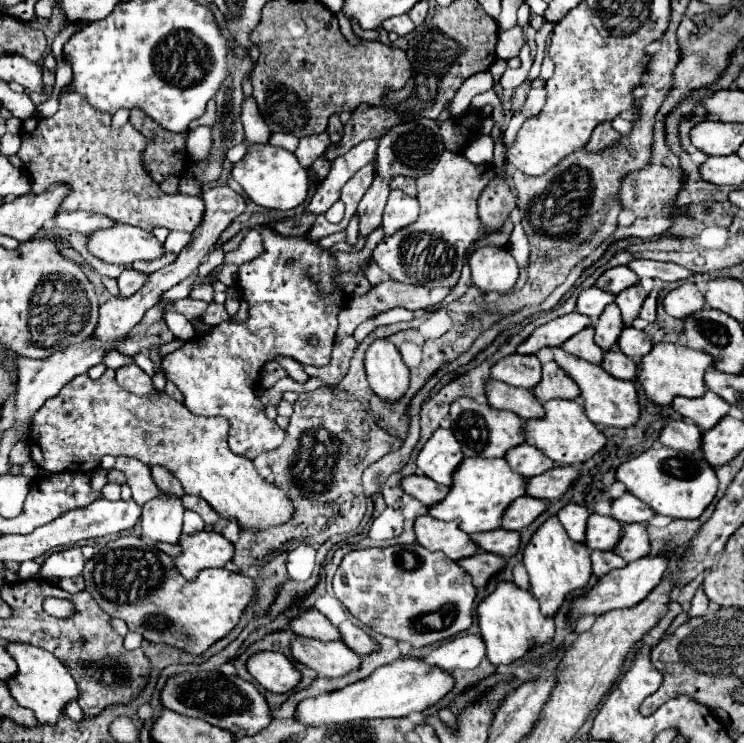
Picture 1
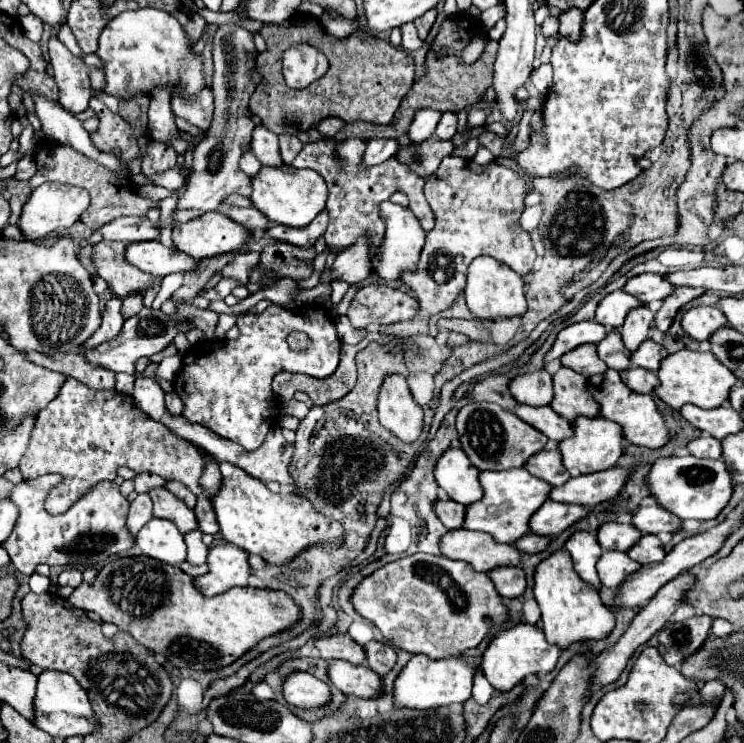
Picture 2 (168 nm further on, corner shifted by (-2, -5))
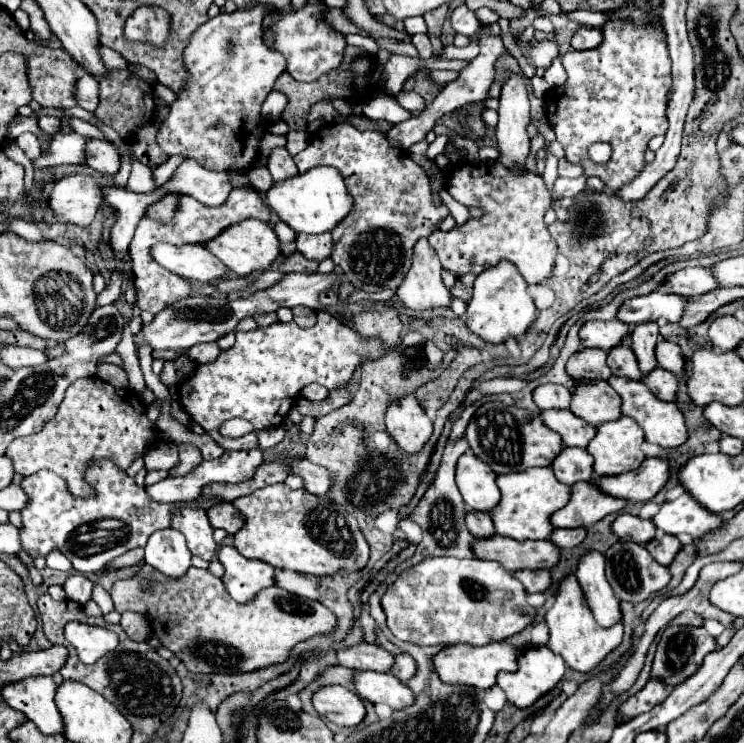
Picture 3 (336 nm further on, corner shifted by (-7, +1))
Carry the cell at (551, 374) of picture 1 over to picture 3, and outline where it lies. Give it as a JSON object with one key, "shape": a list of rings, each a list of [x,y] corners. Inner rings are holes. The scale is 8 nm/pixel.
{"shape":[[[573,381],[571,411],[591,425],[621,417],[621,399],[607,381]]]}

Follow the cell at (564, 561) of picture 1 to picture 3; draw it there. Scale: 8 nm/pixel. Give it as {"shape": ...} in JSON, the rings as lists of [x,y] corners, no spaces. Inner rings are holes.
{"shape":[[[565,575],[557,583],[555,605],[545,613],[545,621],[549,625],[549,649],[565,659],[565,663],[575,671],[591,671],[611,649],[615,649],[623,639],[623,621],[613,625],[611,629],[603,629],[597,625],[587,599],[583,597],[583,589],[579,589],[579,581],[575,575]]]}

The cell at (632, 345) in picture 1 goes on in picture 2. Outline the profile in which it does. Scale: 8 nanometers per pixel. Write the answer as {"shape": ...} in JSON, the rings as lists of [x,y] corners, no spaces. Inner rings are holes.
{"shape":[[[648,339],[646,343],[642,343],[642,347],[638,347],[638,351],[634,351],[634,355],[630,355],[630,361],[636,367],[656,373],[660,369],[660,361],[666,357],[668,357],[668,351],[662,345]]]}

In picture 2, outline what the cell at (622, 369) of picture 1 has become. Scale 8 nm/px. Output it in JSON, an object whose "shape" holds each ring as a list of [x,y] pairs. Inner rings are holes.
{"shape":[[[626,369],[620,373],[622,381],[636,393],[644,393],[644,395],[652,395],[652,391],[658,387],[658,375],[646,369]]]}

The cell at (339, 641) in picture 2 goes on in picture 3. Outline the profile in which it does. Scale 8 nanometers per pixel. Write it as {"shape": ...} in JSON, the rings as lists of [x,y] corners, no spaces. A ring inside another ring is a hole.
{"shape":[[[361,641],[359,645],[337,649],[337,661],[349,669],[373,669],[385,673],[393,665],[393,655],[375,643]]]}

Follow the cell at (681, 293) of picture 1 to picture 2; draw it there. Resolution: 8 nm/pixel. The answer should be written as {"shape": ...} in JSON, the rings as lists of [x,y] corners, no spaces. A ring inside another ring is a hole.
{"shape":[[[696,307],[682,317],[682,329],[696,341],[710,341],[722,327],[728,327],[728,321],[720,307]]]}

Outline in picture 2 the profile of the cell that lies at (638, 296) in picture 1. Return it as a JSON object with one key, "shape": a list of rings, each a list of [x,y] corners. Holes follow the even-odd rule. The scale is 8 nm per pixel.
{"shape":[[[640,307],[638,311],[630,311],[626,323],[622,325],[622,339],[626,349],[632,353],[648,339],[648,329],[652,327],[654,313],[648,307]]]}

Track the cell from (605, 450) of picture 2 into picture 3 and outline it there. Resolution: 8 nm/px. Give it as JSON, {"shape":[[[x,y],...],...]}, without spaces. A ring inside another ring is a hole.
{"shape":[[[619,417],[619,421],[607,421],[597,427],[597,435],[587,445],[587,453],[593,455],[593,471],[597,475],[619,475],[633,471],[645,459],[641,451],[643,429],[631,417]]]}

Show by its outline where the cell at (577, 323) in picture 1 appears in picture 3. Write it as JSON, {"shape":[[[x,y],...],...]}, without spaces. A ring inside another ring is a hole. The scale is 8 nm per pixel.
{"shape":[[[613,319],[613,321],[587,321],[579,329],[579,341],[583,347],[599,347],[609,351],[611,347],[619,345],[623,337],[629,333],[627,325]]]}

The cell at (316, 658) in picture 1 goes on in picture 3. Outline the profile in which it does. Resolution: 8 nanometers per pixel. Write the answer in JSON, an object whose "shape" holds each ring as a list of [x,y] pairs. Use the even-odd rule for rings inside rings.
{"shape":[[[355,671],[353,675],[355,691],[361,699],[371,703],[385,703],[391,709],[403,709],[413,703],[413,693],[391,673],[373,673],[373,671]]]}

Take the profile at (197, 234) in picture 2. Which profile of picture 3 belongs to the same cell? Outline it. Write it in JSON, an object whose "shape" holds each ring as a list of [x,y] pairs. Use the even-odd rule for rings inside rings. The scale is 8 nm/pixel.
{"shape":[[[259,219],[239,221],[239,225],[231,225],[231,229],[223,229],[223,233],[215,237],[215,241],[207,241],[207,245],[203,247],[211,251],[215,257],[219,257],[219,261],[223,261],[237,275],[249,275],[255,269],[267,269],[281,255],[279,239],[273,227]]]}

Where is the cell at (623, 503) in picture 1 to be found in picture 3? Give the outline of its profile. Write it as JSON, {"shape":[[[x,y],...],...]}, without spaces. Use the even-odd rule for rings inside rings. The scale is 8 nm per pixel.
{"shape":[[[685,493],[675,501],[663,503],[657,515],[653,517],[653,523],[663,533],[669,533],[669,535],[689,533],[691,537],[697,539],[703,533],[719,527],[723,519],[719,515],[709,513],[691,495]]]}

